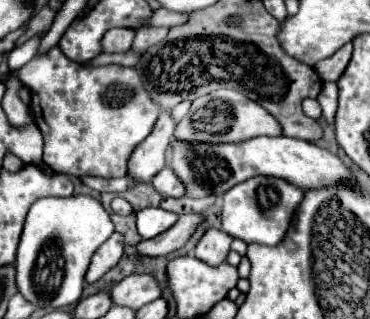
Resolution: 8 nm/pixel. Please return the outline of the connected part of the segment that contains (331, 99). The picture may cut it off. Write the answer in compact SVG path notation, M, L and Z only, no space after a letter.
M325 82L323 90L317 98L317 102L323 108L323 118L327 124L333 124L335 118L335 110L337 110L337 84L333 82Z

